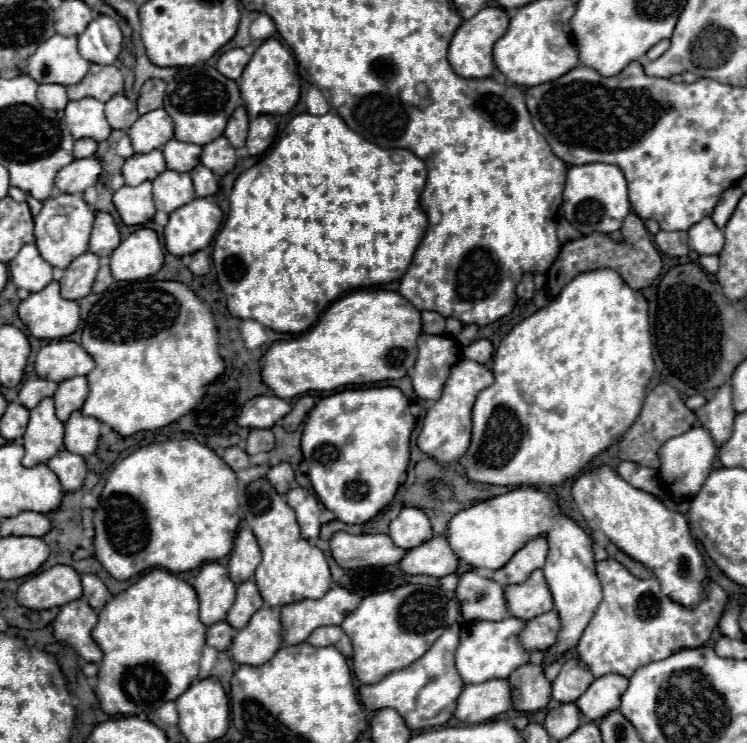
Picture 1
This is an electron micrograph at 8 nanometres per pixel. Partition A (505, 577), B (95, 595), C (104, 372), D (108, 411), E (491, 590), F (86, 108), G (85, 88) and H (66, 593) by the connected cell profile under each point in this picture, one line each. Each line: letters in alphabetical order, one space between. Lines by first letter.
A
B
C D
E
F
G
H

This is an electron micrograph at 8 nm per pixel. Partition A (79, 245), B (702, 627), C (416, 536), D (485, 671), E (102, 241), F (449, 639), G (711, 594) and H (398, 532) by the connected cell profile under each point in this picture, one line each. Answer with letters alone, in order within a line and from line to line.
A
B G
C H
D
E
F

